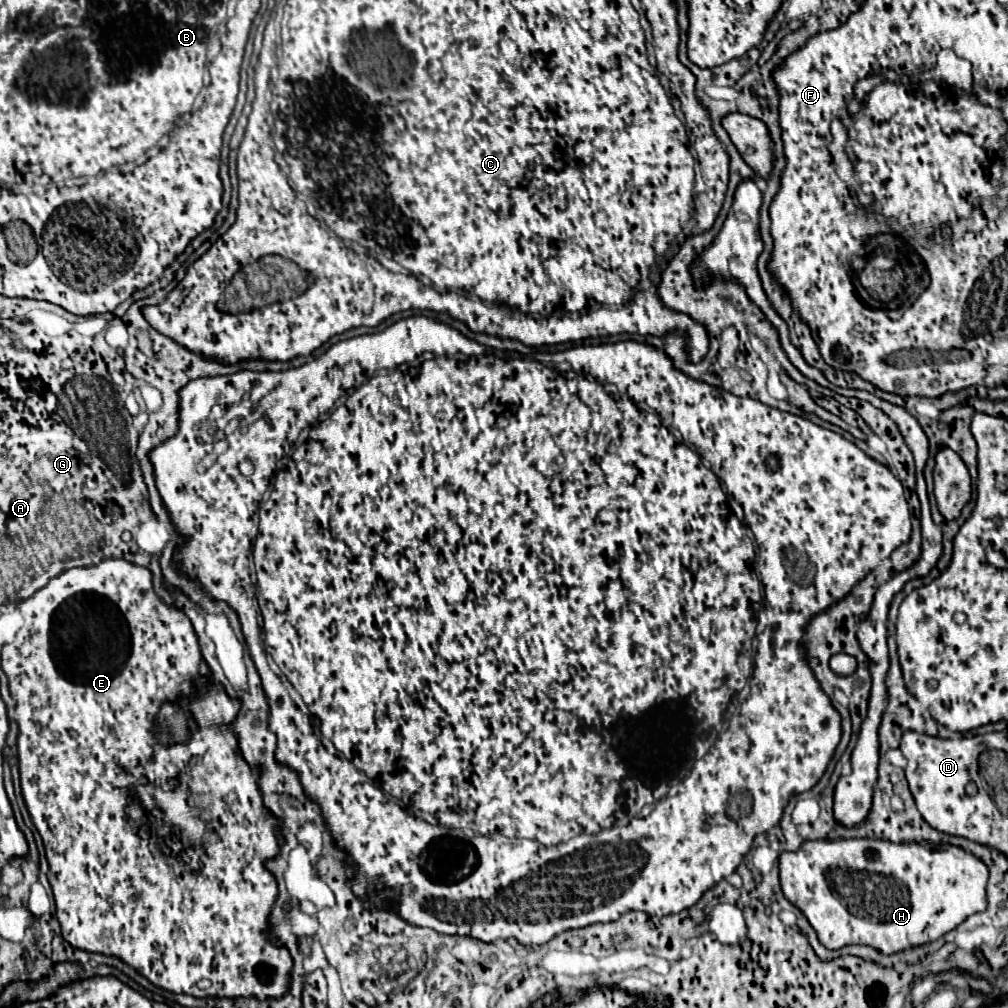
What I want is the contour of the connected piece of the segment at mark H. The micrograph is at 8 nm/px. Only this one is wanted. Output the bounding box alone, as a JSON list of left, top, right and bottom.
[780,840,988,954]

